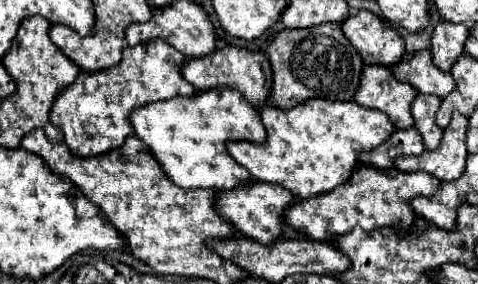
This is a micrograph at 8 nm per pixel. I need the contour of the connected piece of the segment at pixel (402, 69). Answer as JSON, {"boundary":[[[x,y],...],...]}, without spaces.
{"boundary":[[[422,50],[412,58],[396,64],[392,68],[396,80],[412,84],[420,94],[434,94],[446,98],[454,90],[454,78],[450,72],[442,72],[434,66],[430,50]]]}

